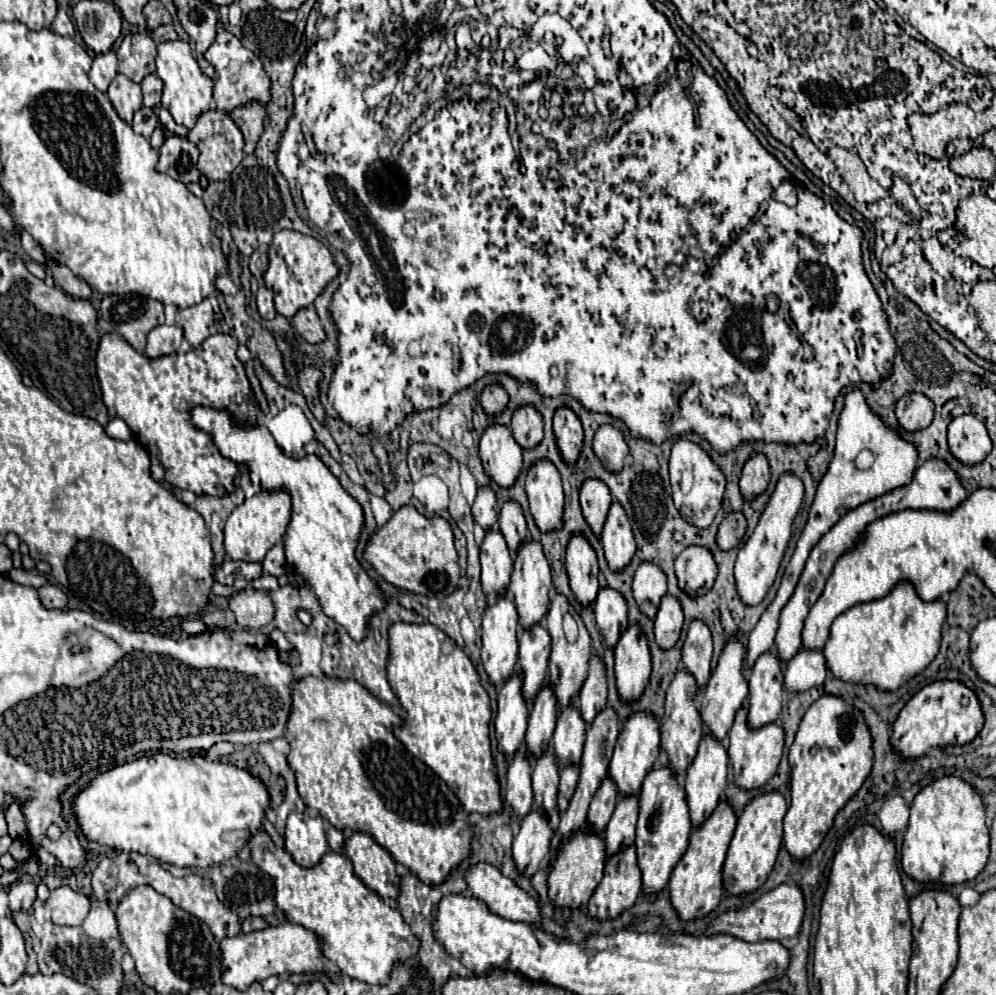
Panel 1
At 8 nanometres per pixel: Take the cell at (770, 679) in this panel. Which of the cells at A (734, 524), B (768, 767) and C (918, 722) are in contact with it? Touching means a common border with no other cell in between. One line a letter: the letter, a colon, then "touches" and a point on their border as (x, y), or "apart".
A: apart
B: touches (756, 727)
C: apart

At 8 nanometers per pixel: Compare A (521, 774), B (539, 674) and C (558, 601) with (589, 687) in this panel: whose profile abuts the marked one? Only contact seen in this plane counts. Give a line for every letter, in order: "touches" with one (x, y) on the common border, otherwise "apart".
A: apart
B: apart
C: touches (587, 674)

